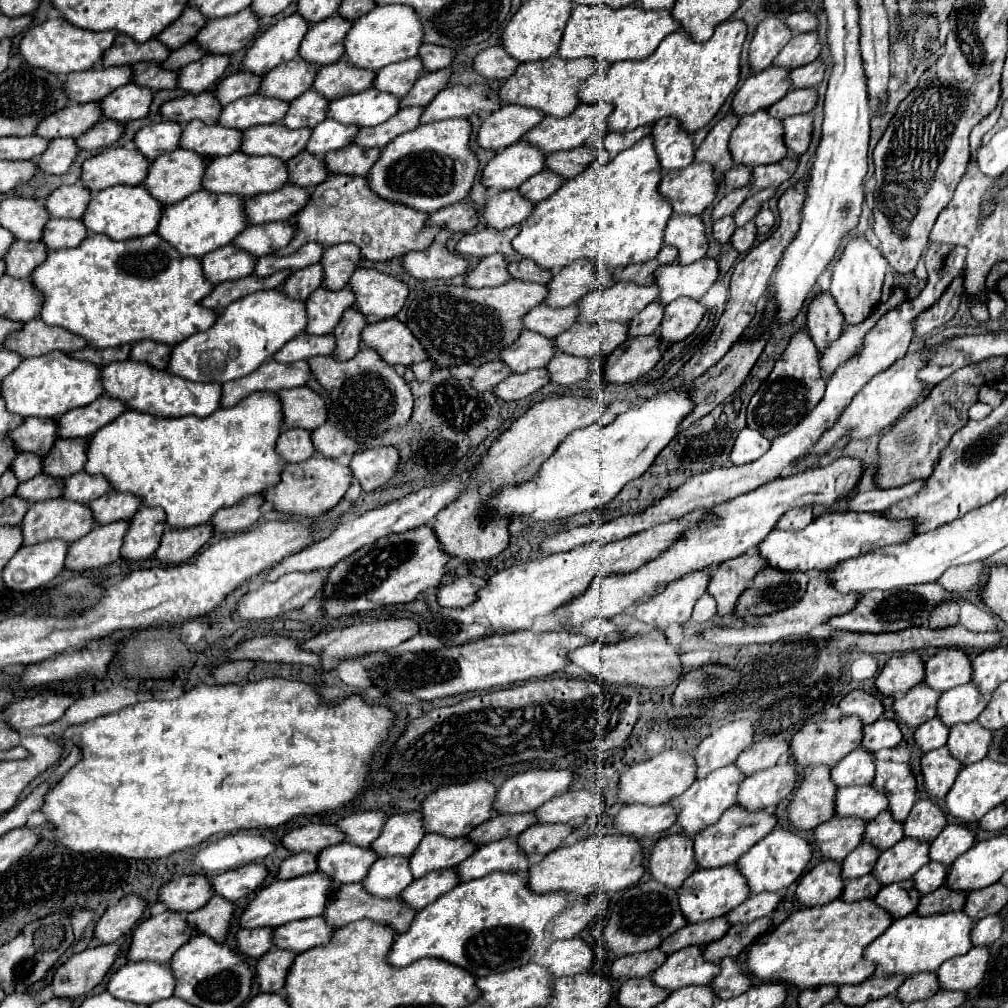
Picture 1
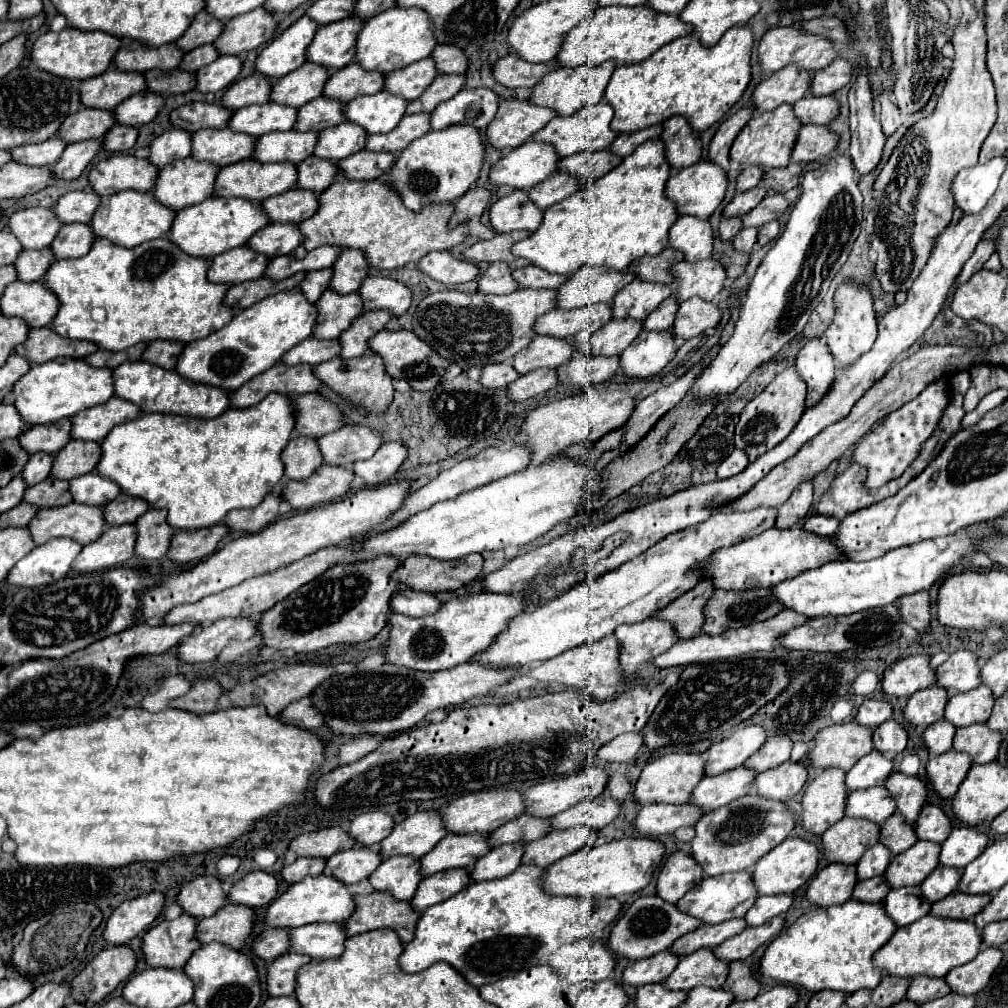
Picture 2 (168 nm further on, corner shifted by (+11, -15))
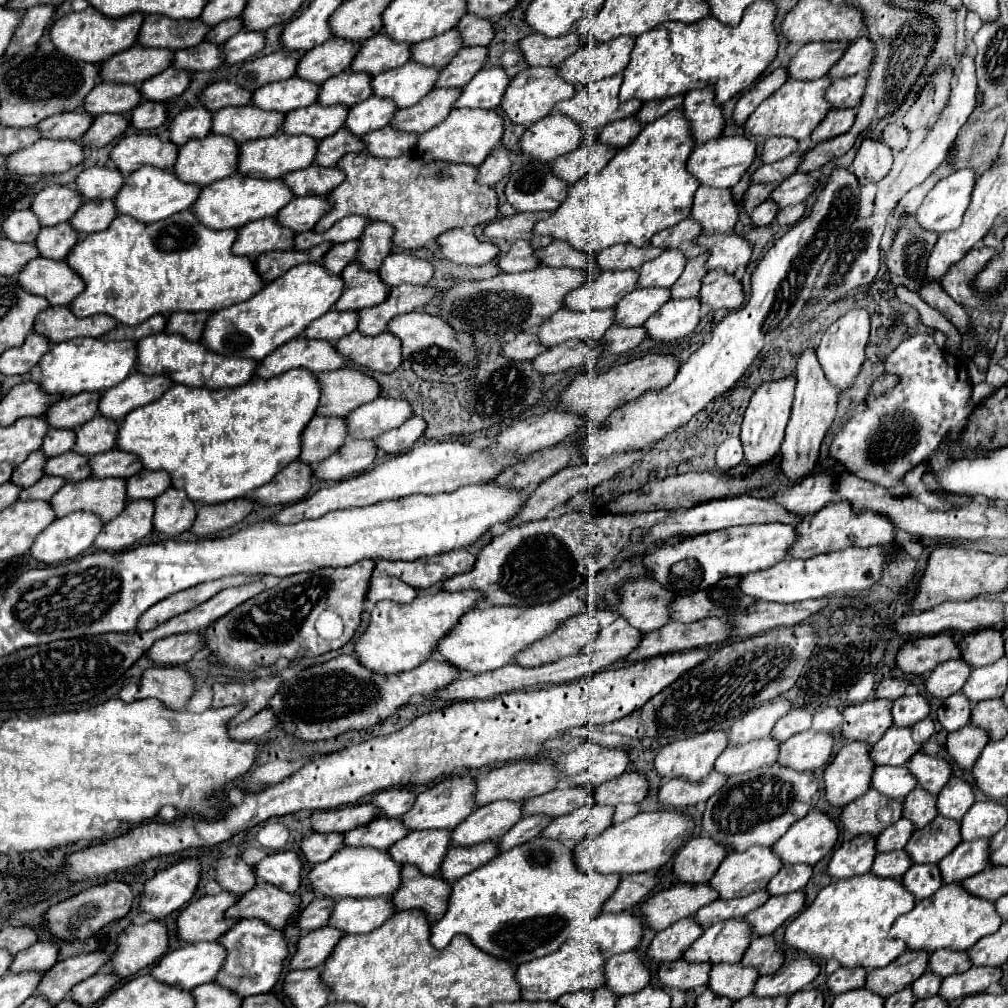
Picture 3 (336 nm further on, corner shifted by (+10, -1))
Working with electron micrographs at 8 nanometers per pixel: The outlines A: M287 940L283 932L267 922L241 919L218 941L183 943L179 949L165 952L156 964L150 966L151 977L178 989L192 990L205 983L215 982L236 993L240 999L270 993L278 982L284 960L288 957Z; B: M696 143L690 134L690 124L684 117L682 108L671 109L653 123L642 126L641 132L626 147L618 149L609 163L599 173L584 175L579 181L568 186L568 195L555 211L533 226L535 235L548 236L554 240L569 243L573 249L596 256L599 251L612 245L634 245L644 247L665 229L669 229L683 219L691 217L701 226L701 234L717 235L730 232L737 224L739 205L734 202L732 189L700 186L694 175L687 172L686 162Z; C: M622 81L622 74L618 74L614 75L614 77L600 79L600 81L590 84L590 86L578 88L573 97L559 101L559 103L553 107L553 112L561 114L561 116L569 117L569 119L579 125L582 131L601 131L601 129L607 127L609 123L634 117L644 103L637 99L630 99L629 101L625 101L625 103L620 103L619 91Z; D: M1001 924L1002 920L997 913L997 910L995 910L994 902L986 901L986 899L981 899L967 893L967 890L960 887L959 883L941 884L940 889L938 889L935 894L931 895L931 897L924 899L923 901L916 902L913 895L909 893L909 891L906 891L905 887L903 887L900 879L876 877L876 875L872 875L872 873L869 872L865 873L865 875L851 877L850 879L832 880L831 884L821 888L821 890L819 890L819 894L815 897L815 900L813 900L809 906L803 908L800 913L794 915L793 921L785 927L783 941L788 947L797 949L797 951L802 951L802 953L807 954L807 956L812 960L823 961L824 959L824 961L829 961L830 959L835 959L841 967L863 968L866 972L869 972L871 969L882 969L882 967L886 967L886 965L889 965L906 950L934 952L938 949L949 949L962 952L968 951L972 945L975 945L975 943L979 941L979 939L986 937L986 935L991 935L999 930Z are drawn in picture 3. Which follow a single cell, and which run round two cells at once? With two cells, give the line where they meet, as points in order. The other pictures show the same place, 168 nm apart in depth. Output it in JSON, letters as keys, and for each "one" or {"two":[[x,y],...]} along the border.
{"A":{"two":[[218,941],[224,948],[225,958],[221,967],[216,972],[214,981]]},"B":{"two":[[699,185],[692,196],[690,216]]},"C":"one","D":{"two":[[916,902],[890,926],[887,933],[890,938],[900,939],[906,949]]}}

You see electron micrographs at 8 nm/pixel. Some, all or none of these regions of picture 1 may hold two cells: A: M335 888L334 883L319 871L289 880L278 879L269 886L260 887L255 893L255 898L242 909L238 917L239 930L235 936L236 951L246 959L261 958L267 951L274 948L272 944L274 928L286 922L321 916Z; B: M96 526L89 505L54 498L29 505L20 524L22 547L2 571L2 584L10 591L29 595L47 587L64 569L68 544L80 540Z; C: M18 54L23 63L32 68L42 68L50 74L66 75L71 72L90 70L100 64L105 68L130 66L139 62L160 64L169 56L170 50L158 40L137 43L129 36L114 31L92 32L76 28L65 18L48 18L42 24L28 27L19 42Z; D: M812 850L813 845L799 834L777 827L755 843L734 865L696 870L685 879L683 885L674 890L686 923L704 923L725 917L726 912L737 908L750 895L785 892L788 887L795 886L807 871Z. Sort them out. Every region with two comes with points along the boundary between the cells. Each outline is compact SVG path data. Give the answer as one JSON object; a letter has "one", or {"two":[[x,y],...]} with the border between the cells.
{"A":{"two":[[273,928],[263,926],[252,929],[239,929]]},"B":{"two":[[68,543],[62,539],[50,539],[40,541],[31,546],[22,546]]},"C":{"two":[[116,33],[114,40],[100,57],[99,63]]},"D":{"two":[[734,864],[735,868],[744,877],[745,885],[750,894]]}}

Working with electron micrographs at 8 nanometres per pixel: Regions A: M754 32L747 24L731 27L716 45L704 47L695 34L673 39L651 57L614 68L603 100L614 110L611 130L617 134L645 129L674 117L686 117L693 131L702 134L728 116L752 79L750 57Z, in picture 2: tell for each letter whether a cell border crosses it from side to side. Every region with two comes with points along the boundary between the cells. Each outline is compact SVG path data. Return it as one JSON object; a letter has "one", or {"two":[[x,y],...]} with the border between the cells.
{"A":"one"}

